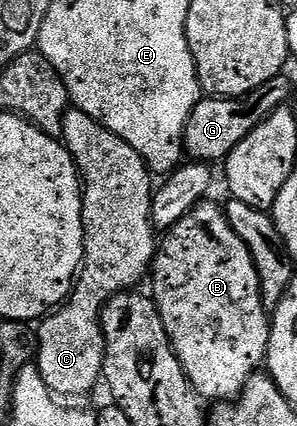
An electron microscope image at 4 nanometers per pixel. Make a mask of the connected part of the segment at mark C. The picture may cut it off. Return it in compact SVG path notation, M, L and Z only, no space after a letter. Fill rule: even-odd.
M70 107L61 117L60 139L65 149L71 154L73 161L77 163L77 171L83 181L81 217L85 231L85 257L68 300L44 317L36 329L35 363L43 382L47 382L50 390L58 397L69 398L65 396L87 395L102 379L105 366L105 335L101 329L103 306L117 292L136 289L137 283L144 276L146 279L153 263L153 256L157 252L159 240L155 235L151 218L155 180L145 164L145 159L131 146L127 146L123 138L111 134L111 130L95 122L95 118L83 114L83 110L75 107Z

